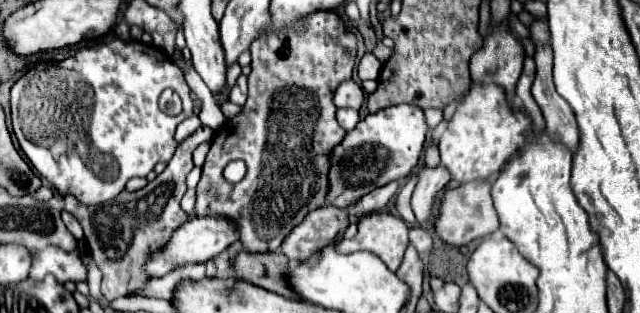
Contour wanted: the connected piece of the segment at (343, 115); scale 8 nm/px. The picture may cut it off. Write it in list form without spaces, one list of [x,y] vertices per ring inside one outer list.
[[[339,108],[336,112],[336,118],[339,120],[341,128],[345,128],[349,132],[359,122],[359,112],[351,108]]]

